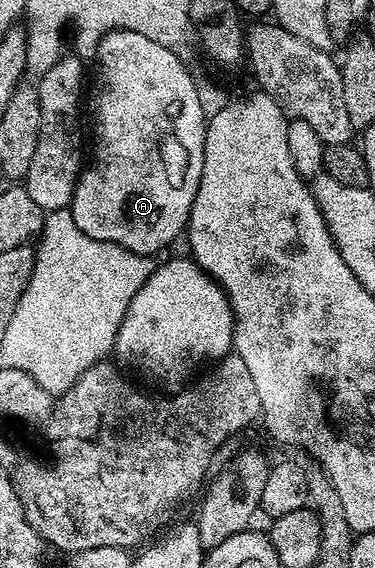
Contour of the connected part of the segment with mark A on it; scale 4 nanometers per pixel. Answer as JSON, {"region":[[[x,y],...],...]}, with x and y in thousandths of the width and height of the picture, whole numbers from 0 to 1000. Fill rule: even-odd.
{"region":[[[317,53],[288,56],[256,79],[253,97],[267,99],[267,164],[256,169],[256,276],[245,290],[227,294],[203,324],[203,338],[192,345],[187,371],[192,382],[208,391],[208,401],[240,412],[240,419],[261,419],[283,426],[304,426],[336,440],[363,444],[373,451],[413,452],[469,414],[493,407],[501,380],[512,375],[512,357],[528,342],[528,327],[539,313],[544,290],[544,229],[549,206],[533,185],[533,157],[525,143],[512,143],[499,120],[480,109],[461,86],[432,81],[421,74],[400,74],[389,60],[323,56]]]}

